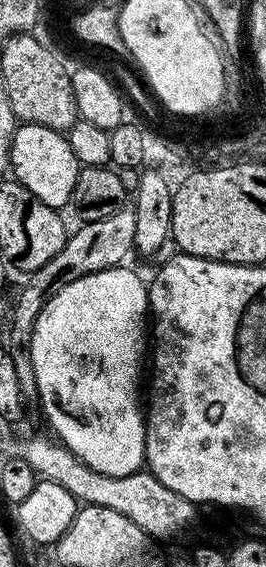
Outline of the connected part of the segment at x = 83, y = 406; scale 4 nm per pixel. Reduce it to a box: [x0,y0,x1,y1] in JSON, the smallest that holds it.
[30,267,148,477]

